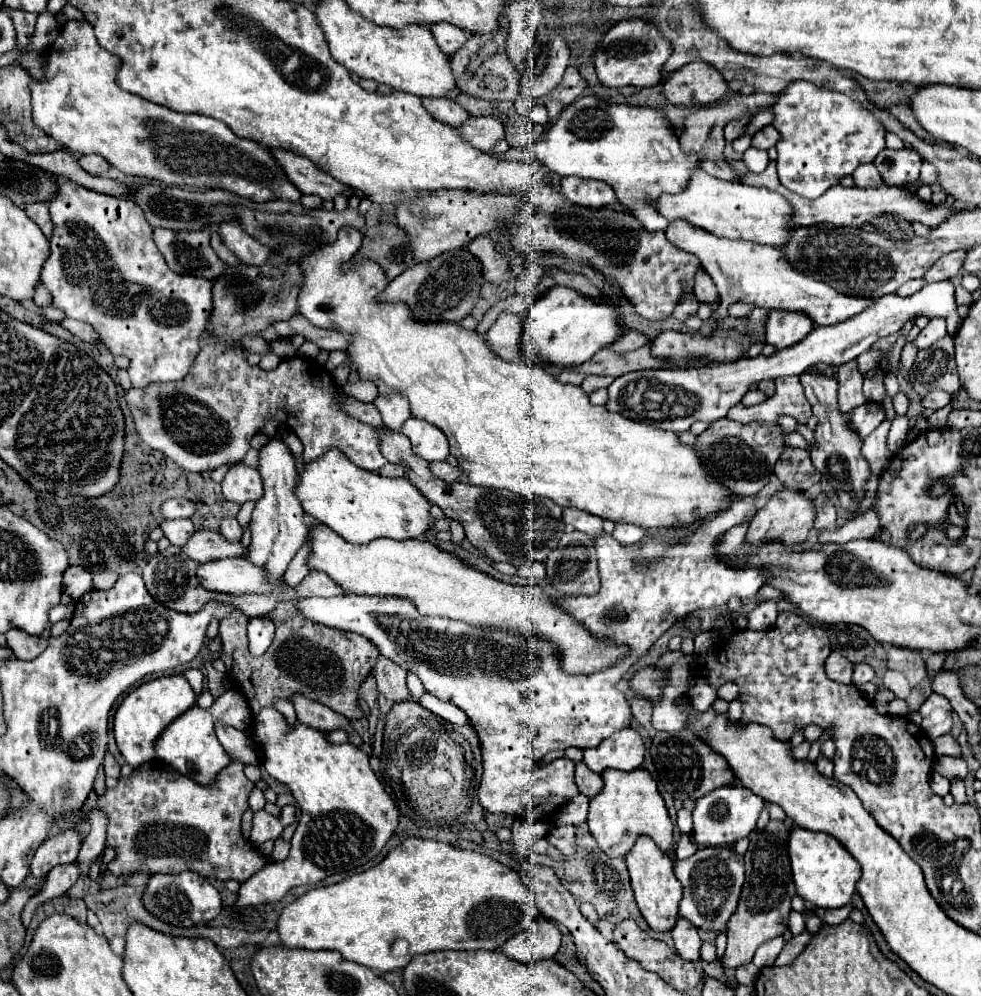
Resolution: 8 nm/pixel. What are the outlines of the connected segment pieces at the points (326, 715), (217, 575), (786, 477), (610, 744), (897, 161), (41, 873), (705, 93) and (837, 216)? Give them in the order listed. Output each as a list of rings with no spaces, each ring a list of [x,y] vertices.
[[[292,693],[290,695],[290,703],[294,705],[296,709],[296,717],[298,721],[314,727],[314,729],[320,729],[324,733],[328,731],[334,731],[334,729],[346,729],[352,737],[350,737],[350,743],[352,745],[362,745],[362,739],[356,735],[356,731],[350,727],[350,721],[346,717],[340,717],[340,713],[332,711],[330,707],[318,703],[318,701],[312,701],[312,699],[306,699],[302,693]]]
[[[226,557],[210,563],[198,563],[196,577],[204,589],[234,595],[270,593],[280,583],[284,583],[282,579],[278,579],[268,585],[264,581],[264,571],[244,557]]]
[[[786,447],[778,463],[774,465],[774,473],[784,483],[786,489],[796,489],[796,491],[806,491],[820,481],[820,473],[812,465],[810,453],[804,449]]]
[[[632,727],[620,729],[594,749],[584,749],[584,763],[594,773],[602,773],[604,769],[632,771],[642,765],[642,759],[644,759],[644,741],[640,733]]]
[[[884,149],[874,159],[874,165],[886,185],[906,185],[918,179],[922,159],[914,149]]]
[[[76,827],[64,829],[56,837],[46,839],[34,853],[34,859],[30,863],[30,875],[44,879],[52,867],[76,861],[80,845],[82,845],[82,833]]]
[[[694,61],[674,73],[668,73],[660,85],[668,103],[688,109],[706,107],[728,91],[722,75],[704,61]]]
[[[770,161],[766,171],[762,173],[750,173],[746,171],[746,175],[738,175],[736,181],[740,183],[746,183],[746,185],[752,185],[752,187],[766,187],[774,193],[780,193],[782,197],[786,197],[794,209],[792,213],[792,221],[796,225],[814,225],[814,223],[832,223],[832,225],[840,225],[840,227],[862,227],[864,223],[872,221],[874,215],[882,215],[882,213],[888,213],[888,215],[898,215],[906,221],[920,221],[924,223],[926,227],[934,227],[938,223],[942,223],[950,213],[952,209],[948,209],[946,205],[928,205],[924,201],[920,201],[916,195],[910,195],[902,189],[896,189],[896,187],[880,187],[880,189],[860,189],[860,187],[842,187],[842,185],[832,185],[824,195],[820,195],[818,199],[804,199],[804,197],[798,197],[796,193],[790,193],[790,189],[786,189],[780,179],[778,179],[778,173],[776,173],[776,161]]]

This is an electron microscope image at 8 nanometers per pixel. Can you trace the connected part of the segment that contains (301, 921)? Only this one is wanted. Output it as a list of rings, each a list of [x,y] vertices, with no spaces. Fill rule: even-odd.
[[[406,839],[394,847],[380,865],[352,875],[336,885],[316,887],[286,905],[278,917],[278,933],[284,947],[338,951],[348,961],[386,973],[406,967],[416,953],[442,949],[494,951],[516,933],[522,933],[538,917],[540,911],[536,909],[534,895],[514,869],[482,853],[458,849],[448,843],[432,839]]]

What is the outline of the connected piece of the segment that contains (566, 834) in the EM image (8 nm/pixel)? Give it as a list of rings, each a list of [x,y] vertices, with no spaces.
[[[556,825],[548,831],[546,841],[550,841],[562,855],[572,855],[576,851],[574,843],[574,827],[570,825]]]

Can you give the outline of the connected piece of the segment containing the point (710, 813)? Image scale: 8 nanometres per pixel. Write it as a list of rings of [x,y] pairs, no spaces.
[[[722,785],[718,789],[714,789],[712,793],[700,797],[696,801],[696,807],[692,811],[692,819],[694,819],[694,839],[700,847],[708,847],[708,845],[728,845],[734,843],[742,837],[748,837],[750,831],[756,827],[756,821],[764,809],[764,801],[762,797],[758,797],[756,793],[752,793],[750,789],[742,787],[742,785]]]

